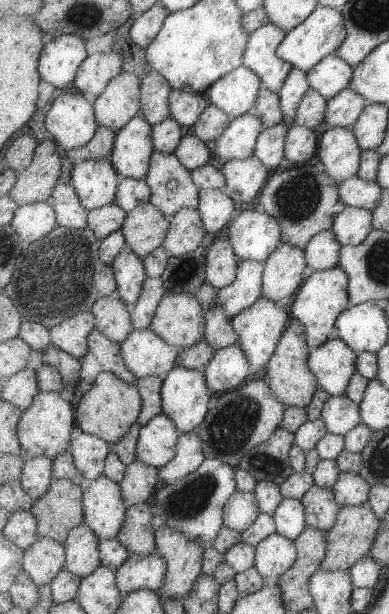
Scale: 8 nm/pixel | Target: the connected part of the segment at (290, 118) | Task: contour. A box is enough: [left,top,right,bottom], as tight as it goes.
[279,67,310,127]

